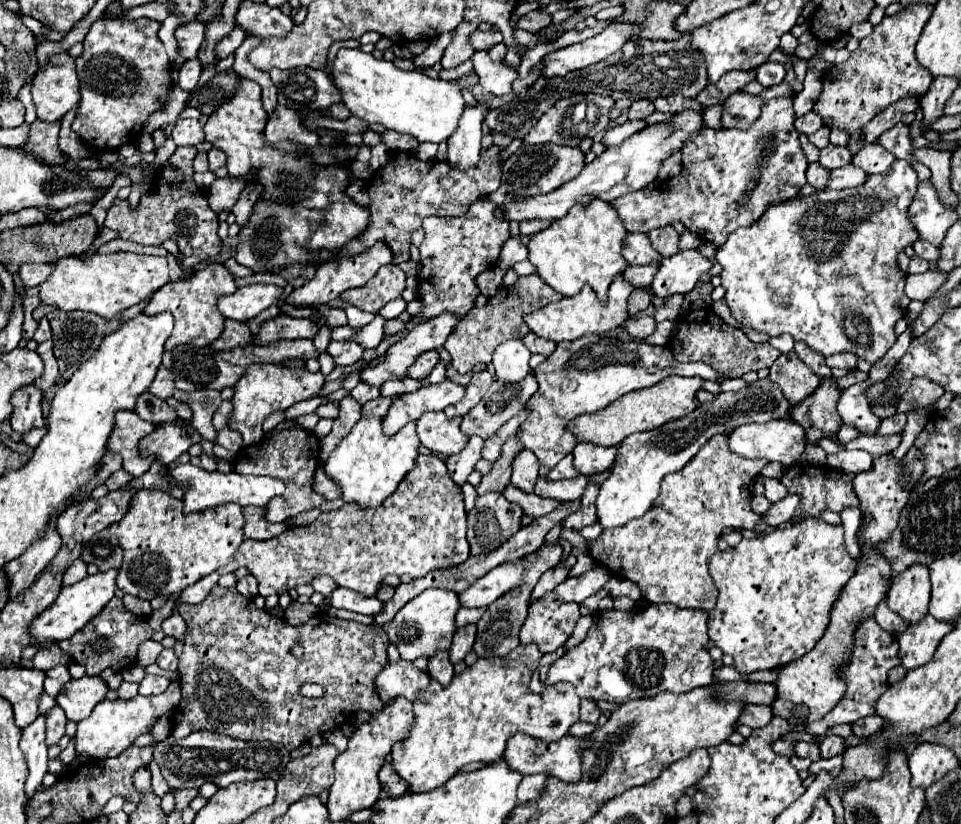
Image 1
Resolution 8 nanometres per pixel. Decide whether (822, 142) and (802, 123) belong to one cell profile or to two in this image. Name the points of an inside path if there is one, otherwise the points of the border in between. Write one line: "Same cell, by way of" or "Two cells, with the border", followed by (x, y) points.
Two cells, with the border (807, 135), (817, 132), (818, 130), (820, 130), (820, 128), (822, 128), (822, 126), (824, 126)

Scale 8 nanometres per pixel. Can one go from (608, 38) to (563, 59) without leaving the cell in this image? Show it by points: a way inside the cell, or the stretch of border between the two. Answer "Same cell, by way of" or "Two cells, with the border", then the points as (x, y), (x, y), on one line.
Same cell, by way of (588, 50)

